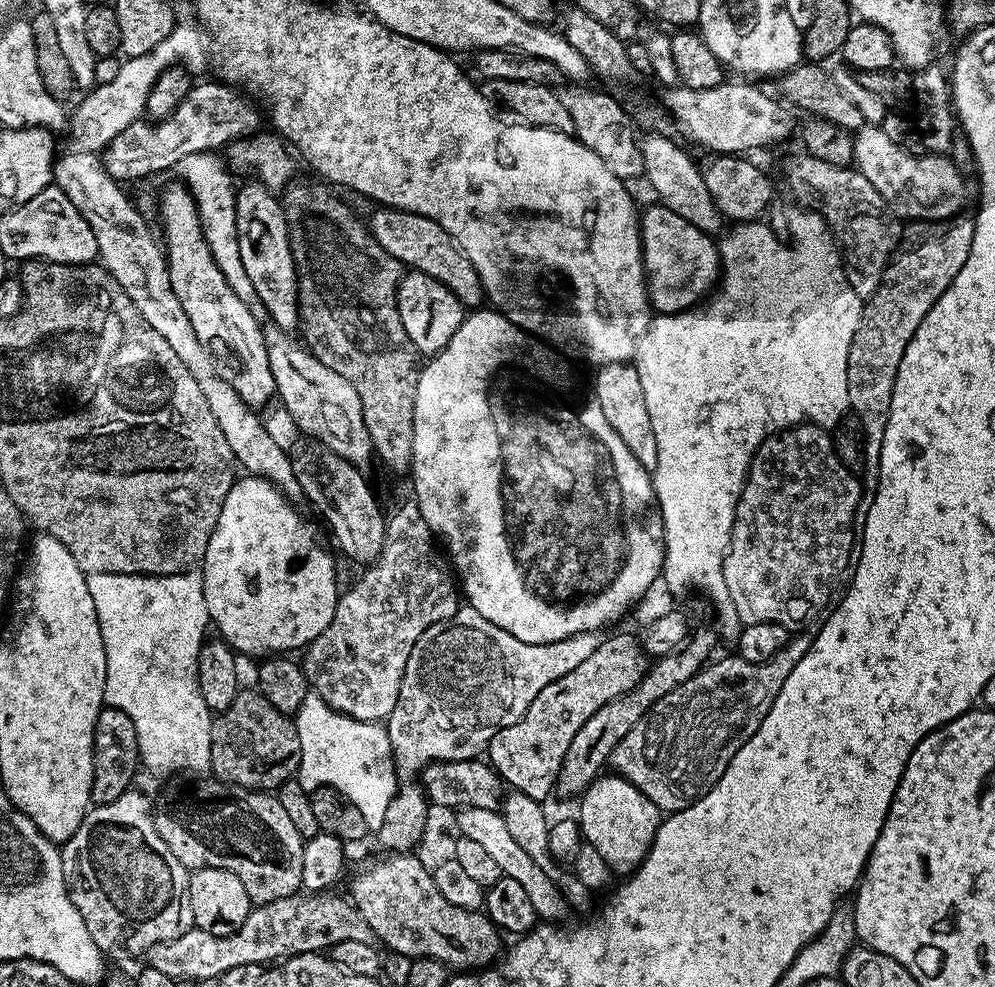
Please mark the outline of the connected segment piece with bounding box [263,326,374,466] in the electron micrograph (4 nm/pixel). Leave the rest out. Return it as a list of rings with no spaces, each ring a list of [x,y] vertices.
[[[275,326],[265,327],[263,333],[270,370],[276,383],[276,396],[297,422],[301,433],[325,444],[334,450],[334,454],[346,458],[346,462],[351,464],[364,466],[368,459],[373,459],[372,438],[366,428],[358,390],[354,390],[342,374],[330,370],[330,366],[322,366],[322,362],[318,362],[314,353],[309,352],[293,333],[283,332]]]

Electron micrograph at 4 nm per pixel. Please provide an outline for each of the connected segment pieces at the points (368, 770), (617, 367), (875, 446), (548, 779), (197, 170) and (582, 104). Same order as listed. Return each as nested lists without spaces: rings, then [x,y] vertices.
[[[309,694],[300,704],[300,709],[294,713],[294,723],[300,743],[300,785],[309,790],[338,790],[358,806],[358,814],[366,818],[369,829],[379,830],[398,787],[387,727],[380,722],[343,716],[315,694]]]
[[[614,362],[604,364],[595,369],[596,385],[590,388],[598,406],[602,406],[602,414],[606,414],[606,422],[614,426],[614,431],[622,442],[642,462],[646,469],[655,469],[658,462],[658,441],[654,439],[654,429],[650,427],[650,414],[646,410],[646,393],[642,390],[642,378],[638,378],[638,370],[632,362]]]
[[[971,215],[951,216],[949,220],[914,220],[901,231],[900,241],[889,258],[884,277],[873,296],[866,300],[860,310],[858,330],[854,330],[854,342],[850,342],[850,358],[846,362],[846,390],[849,409],[862,422],[864,431],[864,462],[862,465],[862,484],[865,489],[875,489],[880,480],[880,451],[882,438],[886,434],[886,422],[890,410],[890,398],[910,338],[914,330],[922,326],[922,318],[930,314],[930,306],[942,298],[942,294],[954,282],[958,270],[962,270],[974,242],[975,219]]]
[[[612,636],[609,640],[608,637],[601,639],[598,650],[594,650],[590,658],[585,658],[575,670],[570,670],[570,674],[562,674],[558,682],[550,682],[550,686],[546,686],[546,690],[538,694],[538,698],[530,702],[526,714],[522,714],[522,718],[518,718],[514,726],[506,726],[498,730],[498,734],[494,734],[494,738],[487,746],[486,756],[492,767],[496,769],[501,781],[509,789],[541,802],[547,801],[548,795],[553,795],[556,779],[562,770],[562,758],[566,758],[566,750],[570,746],[570,741],[574,739],[574,734],[578,734],[578,730],[582,730],[586,718],[590,718],[594,710],[602,710],[606,702],[638,686],[638,682],[647,674],[650,667],[649,657],[637,645],[636,648],[628,636]]]
[[[213,153],[190,154],[189,157],[182,158],[182,161],[175,164],[173,173],[185,185],[195,199],[195,204],[199,210],[200,225],[203,228],[204,240],[212,250],[212,257],[218,263],[218,268],[222,270],[226,282],[230,285],[230,290],[237,295],[246,308],[250,310],[256,323],[264,324],[269,321],[268,311],[265,304],[258,298],[258,294],[250,278],[247,277],[246,270],[243,269],[242,256],[238,249],[237,223],[234,217],[234,206],[236,205],[236,184],[232,182],[228,174],[229,169],[217,159]]]
[[[588,86],[568,87],[572,88],[561,87],[559,89],[560,101],[562,106],[566,106],[566,110],[570,110],[576,139],[590,150],[594,150],[594,154],[598,154],[598,158],[602,158],[602,162],[606,162],[606,166],[610,166],[610,170],[614,170],[614,174],[619,180],[632,182],[636,175],[639,177],[644,171],[640,140],[632,133],[623,106],[614,97],[607,96],[604,92],[584,88]]]

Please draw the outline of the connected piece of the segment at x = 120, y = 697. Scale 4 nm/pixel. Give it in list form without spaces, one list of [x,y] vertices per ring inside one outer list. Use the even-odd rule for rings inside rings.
[[[185,570],[169,576],[93,572],[88,576],[88,589],[90,598],[94,598],[94,610],[98,614],[98,626],[106,646],[104,703],[109,708],[122,710],[129,716],[130,722],[134,722],[141,765],[145,769],[148,767],[156,776],[207,773],[212,766],[210,730],[214,714],[202,699],[196,673],[200,647],[206,642],[204,631],[210,628],[203,571]]]

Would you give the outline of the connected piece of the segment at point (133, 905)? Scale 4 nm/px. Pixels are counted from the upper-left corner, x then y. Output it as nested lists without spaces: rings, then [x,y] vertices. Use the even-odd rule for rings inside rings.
[[[137,790],[123,792],[114,802],[89,807],[78,830],[60,848],[64,881],[70,894],[70,902],[82,914],[90,938],[100,947],[101,953],[147,953],[158,942],[170,942],[194,927],[190,914],[188,893],[189,869],[162,842],[156,829],[154,804]]]

